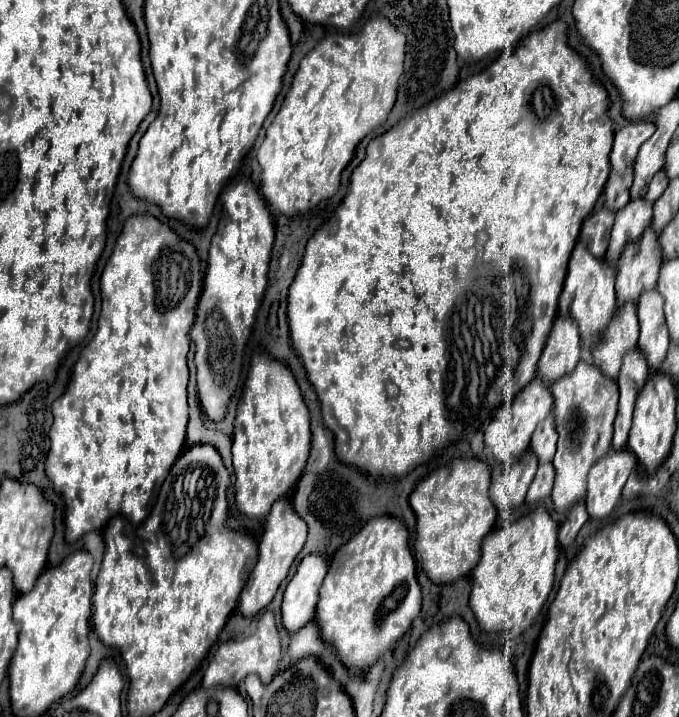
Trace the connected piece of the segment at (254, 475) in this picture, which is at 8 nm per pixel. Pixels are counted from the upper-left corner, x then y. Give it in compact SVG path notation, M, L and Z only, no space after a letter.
M254 354L246 388L236 410L234 436L232 436L232 458L234 458L234 474L236 474L234 500L238 512L252 520L254 518L264 520L272 504L280 498L286 498L292 492L298 478L302 476L308 454L310 454L310 412L302 400L294 374L282 362L270 360L264 354Z

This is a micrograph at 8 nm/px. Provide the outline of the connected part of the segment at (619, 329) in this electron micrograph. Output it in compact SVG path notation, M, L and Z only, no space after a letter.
M628 304L616 310L612 322L606 330L604 346L596 346L592 350L592 358L604 374L610 378L616 378L622 366L622 358L628 354L628 350L638 348L638 318L636 318L636 306Z

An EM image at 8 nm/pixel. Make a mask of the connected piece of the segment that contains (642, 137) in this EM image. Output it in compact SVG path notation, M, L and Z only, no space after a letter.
M636 122L636 124L628 124L622 130L618 130L616 138L614 138L614 148L610 154L612 168L618 172L624 172L628 166L632 166L636 160L638 148L652 134L654 134L652 122Z

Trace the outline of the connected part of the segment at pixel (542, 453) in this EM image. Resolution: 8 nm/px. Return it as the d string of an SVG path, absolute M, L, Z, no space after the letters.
M550 416L540 426L536 426L536 430L532 434L532 442L530 442L530 448L536 454L540 464L552 462L552 458L556 454L556 440L558 440L558 434L556 434L556 428L554 428L552 416Z

